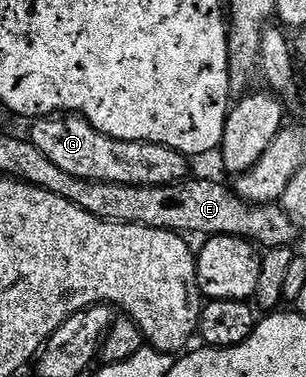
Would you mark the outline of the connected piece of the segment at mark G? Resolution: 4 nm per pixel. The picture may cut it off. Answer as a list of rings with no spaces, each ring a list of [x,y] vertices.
[[[64,111],[42,114],[32,120],[33,128],[27,138],[40,153],[65,173],[79,179],[91,179],[95,183],[125,183],[137,185],[153,179],[151,155],[144,146],[120,143],[118,139],[99,133],[82,115]]]

